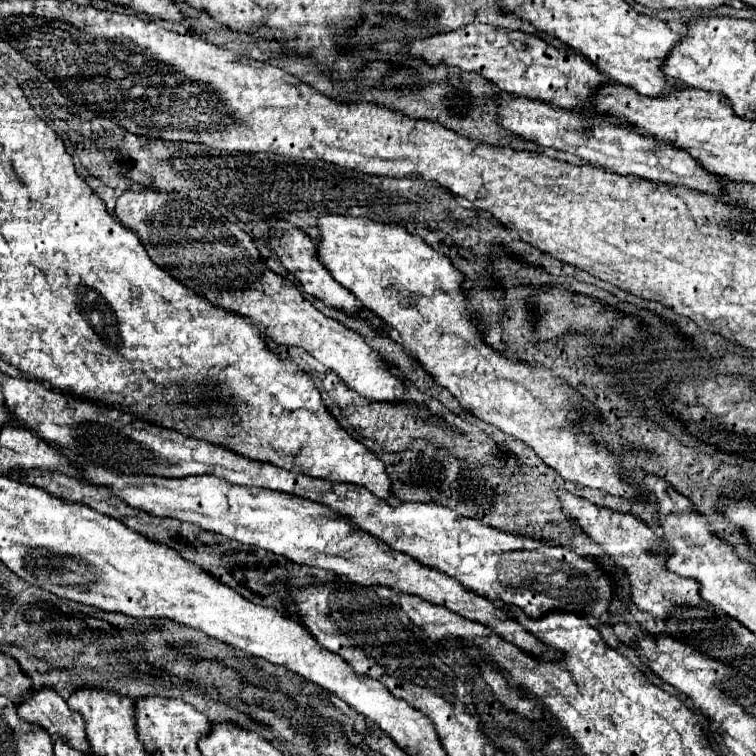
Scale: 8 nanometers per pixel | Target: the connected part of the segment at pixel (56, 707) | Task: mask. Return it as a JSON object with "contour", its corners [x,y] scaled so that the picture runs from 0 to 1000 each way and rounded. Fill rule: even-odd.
{"contour":[[[53,910],[37,918],[37,926],[21,931],[21,942],[26,950],[37,955],[53,958],[69,974],[85,974],[98,989],[108,995],[119,995],[114,971],[111,971],[111,952],[103,942],[93,939],[87,929],[77,921],[71,910]]]}

